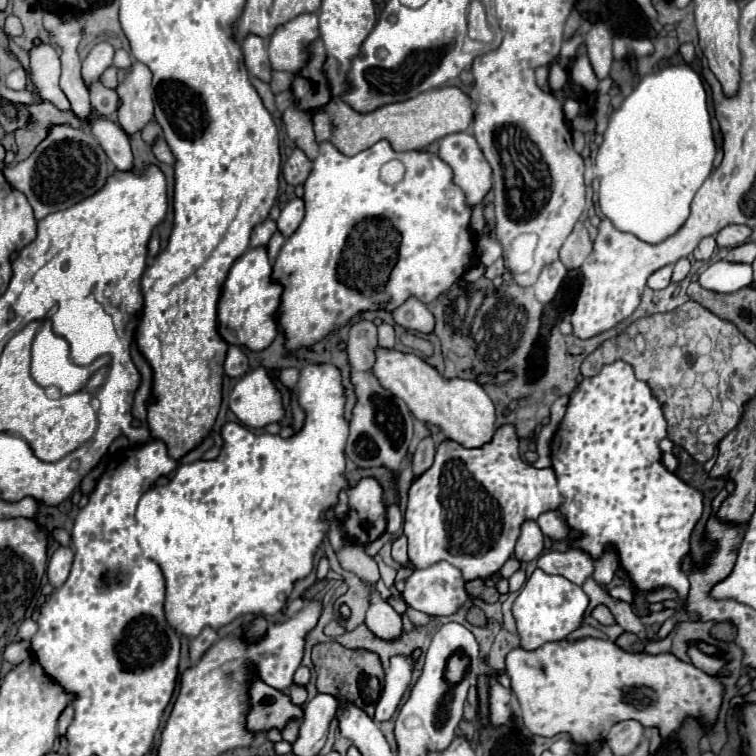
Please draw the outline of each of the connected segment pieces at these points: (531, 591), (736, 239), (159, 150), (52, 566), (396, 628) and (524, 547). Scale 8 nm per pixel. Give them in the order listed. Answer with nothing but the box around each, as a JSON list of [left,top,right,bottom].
[[513,569,587,649],[715,225,751,249],[153,135,173,165],[47,547,73,589],[367,591,403,641],[515,521,545,561]]

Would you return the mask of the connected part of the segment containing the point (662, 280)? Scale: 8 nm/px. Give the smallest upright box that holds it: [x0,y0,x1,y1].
[647,265,673,289]

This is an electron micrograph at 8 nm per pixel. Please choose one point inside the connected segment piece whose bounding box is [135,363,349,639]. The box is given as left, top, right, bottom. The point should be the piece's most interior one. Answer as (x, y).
(231, 536)

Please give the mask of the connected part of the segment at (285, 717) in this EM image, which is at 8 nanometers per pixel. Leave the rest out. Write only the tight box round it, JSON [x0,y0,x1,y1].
[245,675,303,735]

